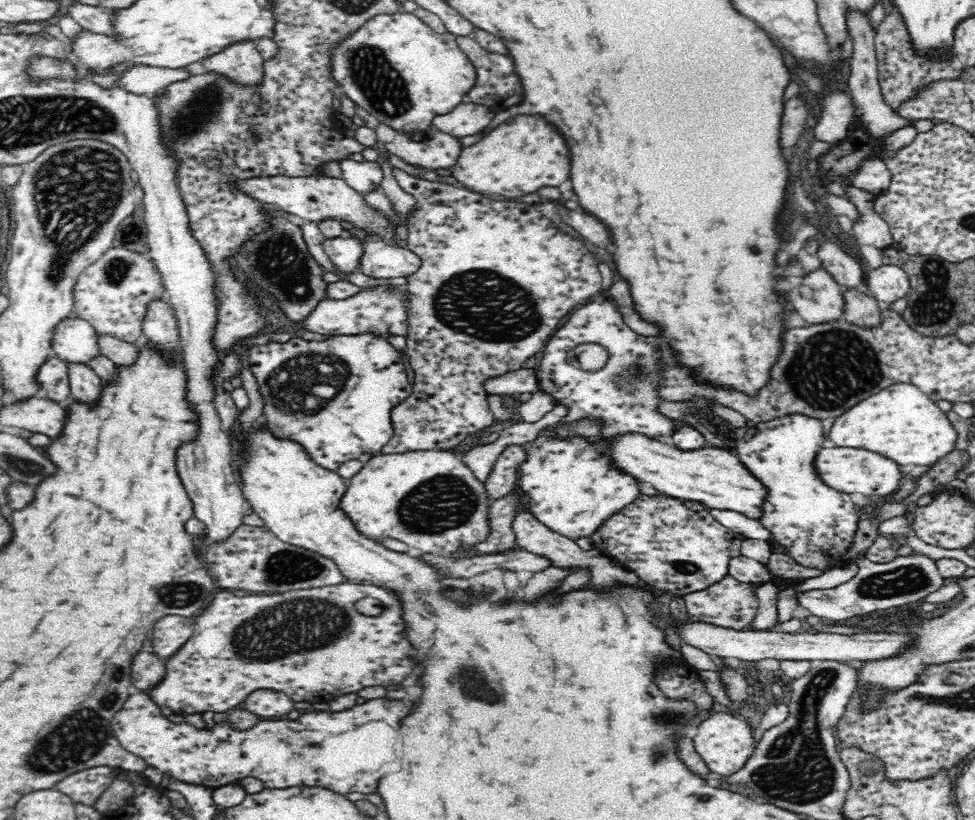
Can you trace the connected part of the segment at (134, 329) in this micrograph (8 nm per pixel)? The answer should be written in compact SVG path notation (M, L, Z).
M112 247L97 262L87 266L76 281L74 317L91 324L98 334L137 344L142 340L143 321L150 302L166 299L160 271L147 255L124 247Z

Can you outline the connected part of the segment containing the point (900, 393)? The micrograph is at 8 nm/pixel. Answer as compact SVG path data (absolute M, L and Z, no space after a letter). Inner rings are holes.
M898 383L880 394L858 402L835 418L828 436L836 446L866 448L884 454L907 470L912 466L932 466L955 449L956 429L947 414L917 386Z

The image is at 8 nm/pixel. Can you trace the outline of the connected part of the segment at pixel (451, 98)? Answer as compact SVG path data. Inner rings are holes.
M402 10L396 14L379 14L370 18L355 33L343 38L331 50L331 73L344 96L363 108L363 114L372 114L382 124L398 132L412 134L432 126L436 116L454 110L462 96L476 82L477 72L468 55L458 48L455 35L436 32L414 13Z

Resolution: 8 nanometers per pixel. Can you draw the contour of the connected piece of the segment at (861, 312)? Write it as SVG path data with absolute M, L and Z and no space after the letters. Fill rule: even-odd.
M865 288L843 289L843 315L849 324L861 328L876 328L882 322L881 304Z

